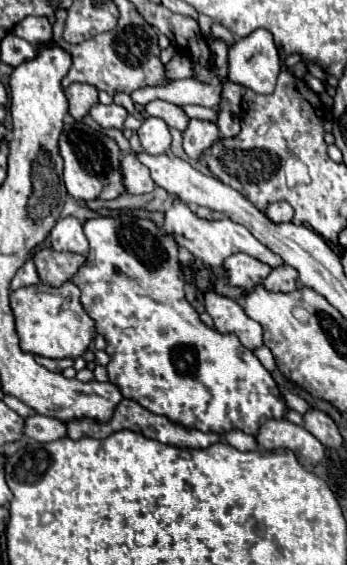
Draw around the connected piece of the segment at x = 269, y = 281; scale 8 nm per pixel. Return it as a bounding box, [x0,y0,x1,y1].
[262,265,298,293]

